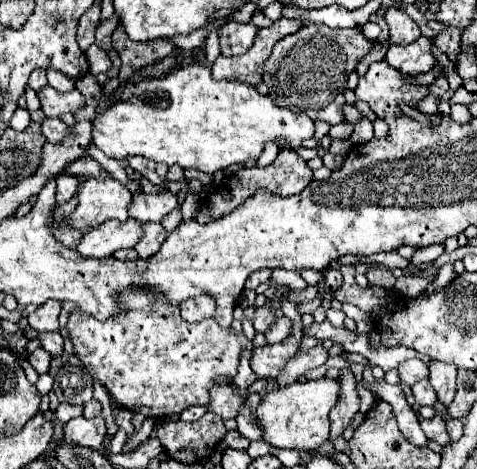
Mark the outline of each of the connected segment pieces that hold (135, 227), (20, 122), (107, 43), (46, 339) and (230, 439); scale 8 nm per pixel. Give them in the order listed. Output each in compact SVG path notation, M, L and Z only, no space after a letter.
M130 218L126 222L106 220L82 234L76 252L88 258L108 258L120 248L132 248L142 236L140 224Z
M18 108L10 120L10 126L14 130L26 130L26 124L30 124L30 114L24 108Z
M112 16L108 18L106 22L102 22L98 28L96 28L96 44L104 50L110 50L112 48L112 32L120 26L120 20L118 16Z
M40 332L38 334L40 346L50 352L52 356L60 356L62 354L62 346L64 346L64 338L60 336L60 332Z
M228 432L226 436L224 436L224 442L230 446L230 448L236 448L236 450L246 450L248 448L248 440L240 434L240 432Z

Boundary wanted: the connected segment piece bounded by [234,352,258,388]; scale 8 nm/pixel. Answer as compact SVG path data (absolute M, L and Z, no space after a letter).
M242 352L240 366L238 366L238 374L234 378L234 384L238 384L238 388L248 388L258 378L254 374L254 370L250 368L250 358L252 358L252 352Z

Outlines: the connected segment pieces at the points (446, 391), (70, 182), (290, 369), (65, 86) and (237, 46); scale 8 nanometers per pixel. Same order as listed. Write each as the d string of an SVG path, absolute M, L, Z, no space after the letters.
M430 362L430 384L434 386L438 400L442 404L450 404L456 396L456 372L458 368L454 364L444 364L444 362Z
M58 174L56 176L56 184L58 184L58 190L56 190L56 202L58 204L64 204L72 198L72 194L76 192L76 186L78 186L78 180L76 176L72 174Z
M318 344L316 348L306 350L306 352L302 350L302 352L298 352L298 356L294 360L290 360L290 364L286 364L286 372L282 372L282 376L276 378L276 384L288 386L288 384L296 382L296 378L300 378L306 370L318 368L326 360L328 360L328 350L322 344Z
M54 70L48 72L48 84L54 90L58 90L58 92L70 92L70 90L74 90L74 80L70 80L62 72L54 72Z
M238 22L224 24L218 32L222 56L244 54L252 46L256 32L258 28L254 28L254 24L238 24Z

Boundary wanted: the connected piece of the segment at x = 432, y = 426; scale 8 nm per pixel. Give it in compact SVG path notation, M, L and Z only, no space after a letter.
M438 414L432 420L422 420L420 426L422 426L422 430L424 430L424 434L426 434L428 440L438 442L440 446L446 446L450 442L448 432L446 432L446 424L444 424L444 420Z

